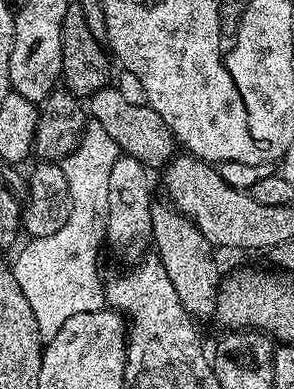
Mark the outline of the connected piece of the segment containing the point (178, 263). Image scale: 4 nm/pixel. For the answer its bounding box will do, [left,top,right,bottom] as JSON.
[151,202,223,322]

